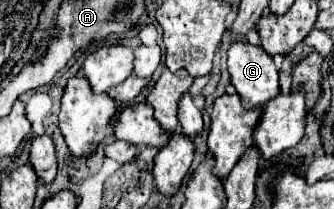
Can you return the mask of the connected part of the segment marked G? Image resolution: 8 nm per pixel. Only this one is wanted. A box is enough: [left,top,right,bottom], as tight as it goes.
[227,42,279,108]

